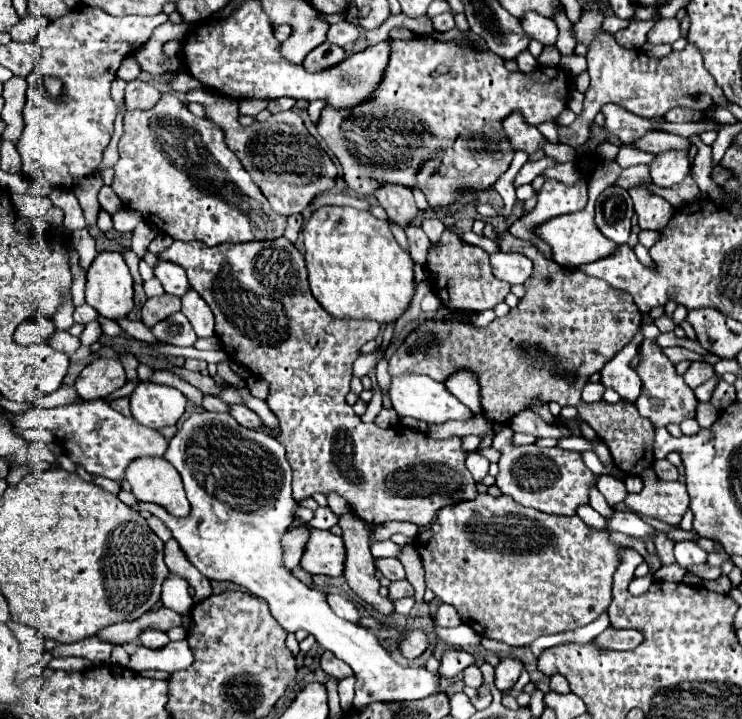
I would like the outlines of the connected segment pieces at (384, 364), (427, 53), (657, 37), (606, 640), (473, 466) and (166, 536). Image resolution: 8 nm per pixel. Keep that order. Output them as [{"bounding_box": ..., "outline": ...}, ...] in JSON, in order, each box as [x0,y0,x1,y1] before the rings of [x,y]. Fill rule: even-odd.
[{"bounding_box":[376,358,391,408],"outline":[[[383,358],[376,366],[377,382],[382,389],[383,407],[391,408],[390,398],[388,396],[388,388],[391,377],[388,376],[388,360]]]},{"bounding_box":[318,38,568,208],"outline":[[[412,38],[412,40],[390,40],[390,60],[388,60],[388,66],[384,70],[384,76],[380,80],[380,84],[376,86],[376,90],[368,96],[368,100],[364,100],[364,104],[358,104],[358,106],[346,106],[346,108],[332,108],[332,106],[326,106],[322,110],[322,116],[320,116],[320,122],[318,122],[318,132],[320,136],[326,140],[328,148],[334,152],[334,156],[338,158],[338,162],[342,164],[344,168],[344,182],[348,184],[348,188],[352,188],[356,194],[360,196],[368,196],[368,194],[374,194],[374,190],[378,190],[380,186],[384,184],[402,184],[406,188],[420,188],[430,204],[430,208],[444,208],[444,206],[450,206],[454,202],[458,202],[466,192],[472,192],[472,190],[486,190],[490,186],[494,186],[494,182],[510,168],[510,162],[512,162],[512,156],[514,156],[514,150],[508,142],[508,136],[502,128],[502,120],[508,118],[512,112],[518,112],[522,114],[524,122],[528,122],[530,126],[536,126],[540,122],[552,122],[558,118],[558,114],[566,108],[566,102],[568,102],[568,76],[558,70],[558,68],[540,68],[540,70],[534,70],[530,74],[524,74],[524,72],[508,72],[506,66],[504,66],[504,60],[502,58],[496,58],[496,54],[492,54],[490,50],[476,50],[472,46],[464,46],[462,42],[458,40],[450,40],[450,42],[436,42],[432,38]],[[440,154],[440,166],[438,170],[432,174],[432,178],[424,184],[418,184],[416,176],[420,172],[420,168],[436,158]]]},{"bounding_box":[648,18,680,44],"outline":[[[660,18],[654,28],[648,32],[650,44],[672,44],[680,38],[680,20],[678,18]]]},{"bounding_box":[594,626,642,650],"outline":[[[612,626],[594,638],[600,650],[632,650],[642,642],[638,630],[614,630]]]},{"bounding_box":[466,454,490,482],"outline":[[[468,454],[466,464],[468,464],[468,470],[470,470],[470,474],[474,476],[476,482],[482,482],[482,478],[488,474],[488,466],[490,466],[490,462],[488,462],[488,458],[484,458],[484,456]]]},{"bounding_box":[146,516,172,542],"outline":[[[150,516],[150,518],[146,520],[146,522],[148,522],[148,526],[150,526],[150,530],[152,530],[152,532],[154,532],[154,534],[156,534],[158,538],[162,538],[164,542],[172,538],[172,534],[170,534],[170,530],[168,530],[168,528],[166,528],[166,526],[164,526],[164,524],[162,524],[162,522],[160,522],[160,520],[156,518],[156,516]]]}]

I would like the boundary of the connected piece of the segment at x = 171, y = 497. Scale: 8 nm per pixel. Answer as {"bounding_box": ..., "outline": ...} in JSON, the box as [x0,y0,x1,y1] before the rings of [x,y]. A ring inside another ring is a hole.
{"bounding_box":[126,458,190,518],"outline":[[[138,458],[128,466],[126,480],[138,502],[154,502],[178,518],[190,514],[190,502],[186,500],[180,474],[176,474],[168,460]]]}

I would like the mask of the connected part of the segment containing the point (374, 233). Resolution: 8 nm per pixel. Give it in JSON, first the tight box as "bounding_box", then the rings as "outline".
{"bounding_box":[302,206,414,324],"outline":[[[324,206],[312,212],[302,234],[310,290],[328,314],[336,318],[370,318],[388,324],[404,312],[414,292],[414,260],[398,246],[388,222],[350,206]]]}

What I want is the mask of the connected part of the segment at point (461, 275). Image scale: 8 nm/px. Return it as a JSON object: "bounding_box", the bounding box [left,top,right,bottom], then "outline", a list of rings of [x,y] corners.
{"bounding_box":[426,230,510,312],"outline":[[[444,230],[440,246],[432,246],[428,254],[426,268],[432,276],[432,290],[444,302],[444,306],[452,310],[474,310],[482,312],[494,308],[496,304],[504,302],[506,294],[510,292],[510,284],[498,280],[490,270],[488,254],[478,248],[466,244],[454,230]]]}

